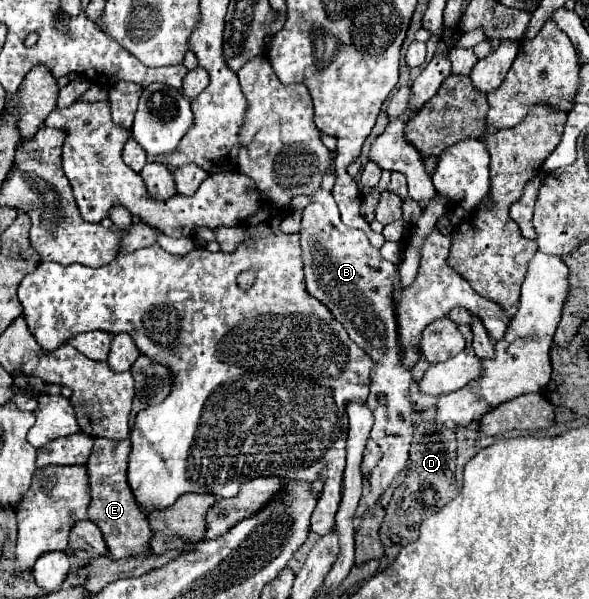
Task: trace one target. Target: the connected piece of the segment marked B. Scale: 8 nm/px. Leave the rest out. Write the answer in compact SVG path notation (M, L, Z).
M318 187L316 193L310 195L312 203L302 209L302 229L300 229L300 249L302 249L302 263L304 263L304 275L306 275L306 289L312 297L322 301L332 315L344 325L352 341L362 347L370 359L374 361L374 369L370 371L370 395L368 395L368 407L374 413L374 427L370 433L370 439L374 439L380 449L382 457L376 465L376 469L370 475L370 493L376 497L376 501L382 497L382 493L390 487L394 477L406 467L408 461L408 449L412 443L412 399L410 399L410 371L400 361L400 345L398 345L398 331L396 331L396 319L394 319L394 285L398 281L398 267L392 261L386 261L376 247L370 245L368 237L360 229L352 229L342 223L338 205L330 191Z

